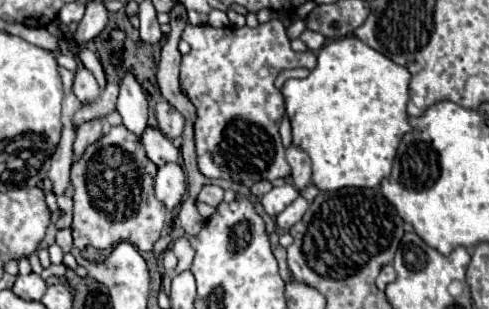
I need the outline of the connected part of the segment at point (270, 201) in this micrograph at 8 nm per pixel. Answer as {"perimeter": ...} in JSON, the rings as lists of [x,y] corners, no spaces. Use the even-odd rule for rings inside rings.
{"perimeter":[[[285,183],[281,187],[273,187],[267,195],[263,195],[261,203],[263,203],[263,209],[269,217],[277,217],[297,197],[299,197],[299,191],[291,183]]]}

